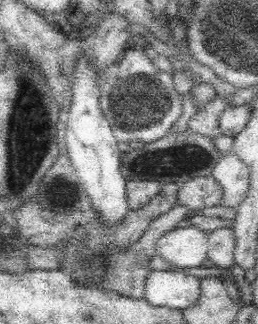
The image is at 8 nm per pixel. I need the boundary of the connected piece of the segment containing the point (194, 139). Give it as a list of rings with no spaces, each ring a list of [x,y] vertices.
[[[170,133],[155,143],[144,145],[135,150],[129,150],[122,156],[122,173],[129,182],[132,179],[158,181],[162,185],[174,183],[181,186],[194,177],[208,177],[216,169],[218,161],[224,155],[208,137],[192,133]]]

